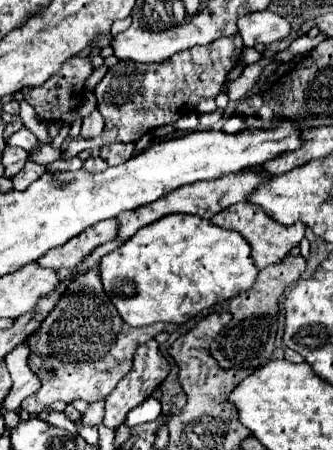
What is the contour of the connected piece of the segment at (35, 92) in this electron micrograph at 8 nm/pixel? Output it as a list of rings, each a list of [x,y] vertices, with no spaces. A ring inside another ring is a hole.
[[[70,58],[44,84],[22,88],[24,100],[34,108],[40,120],[58,122],[64,112],[80,106],[82,100],[78,98],[84,92],[84,80],[92,70],[90,58]]]

